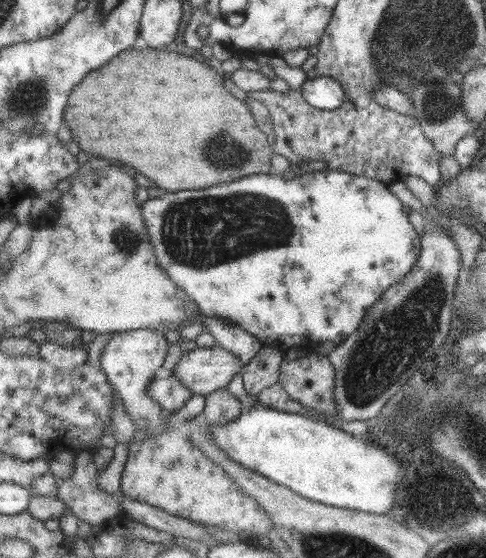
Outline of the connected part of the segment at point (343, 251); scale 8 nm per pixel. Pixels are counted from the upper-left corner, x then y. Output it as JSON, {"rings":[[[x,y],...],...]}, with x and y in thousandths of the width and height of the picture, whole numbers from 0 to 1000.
{"rings":[[[677,303],[638,310],[611,310],[609,317],[586,323],[574,312],[516,312],[492,319],[484,328],[459,328],[426,339],[393,339],[340,346],[335,353],[298,358],[290,380],[298,400],[323,477],[368,514],[385,534],[405,545],[407,557],[426,568],[467,572],[500,593],[525,602],[539,620],[570,625],[580,636],[603,618],[623,618],[628,611],[652,611],[700,618],[739,586],[753,554],[772,543],[798,516],[819,507],[852,477],[864,457],[864,428],[829,382],[829,366],[805,348],[796,332],[772,319],[716,312]]]}

